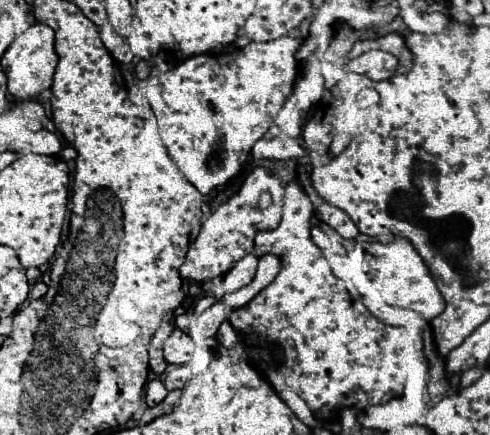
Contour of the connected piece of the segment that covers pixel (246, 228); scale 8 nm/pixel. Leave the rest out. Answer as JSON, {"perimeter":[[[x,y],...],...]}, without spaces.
{"perimeter":[[[254,168],[242,182],[240,190],[206,218],[198,238],[188,250],[186,262],[180,268],[186,280],[210,280],[216,276],[224,276],[240,258],[252,254],[256,232],[270,230],[280,224],[280,220],[276,218],[280,218],[282,208],[274,206],[274,202],[270,204],[270,208],[264,210],[254,208],[254,204],[258,202],[258,192],[270,192],[272,196],[272,174],[266,168]]]}

